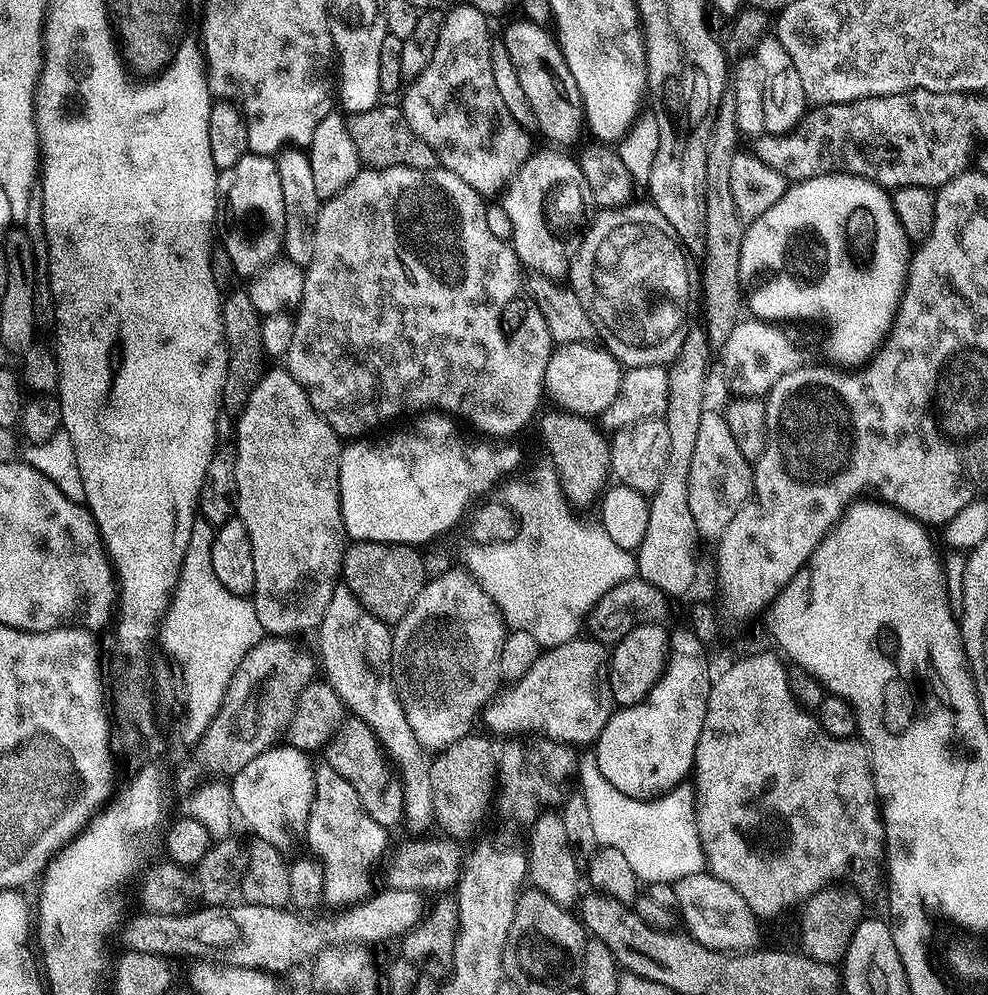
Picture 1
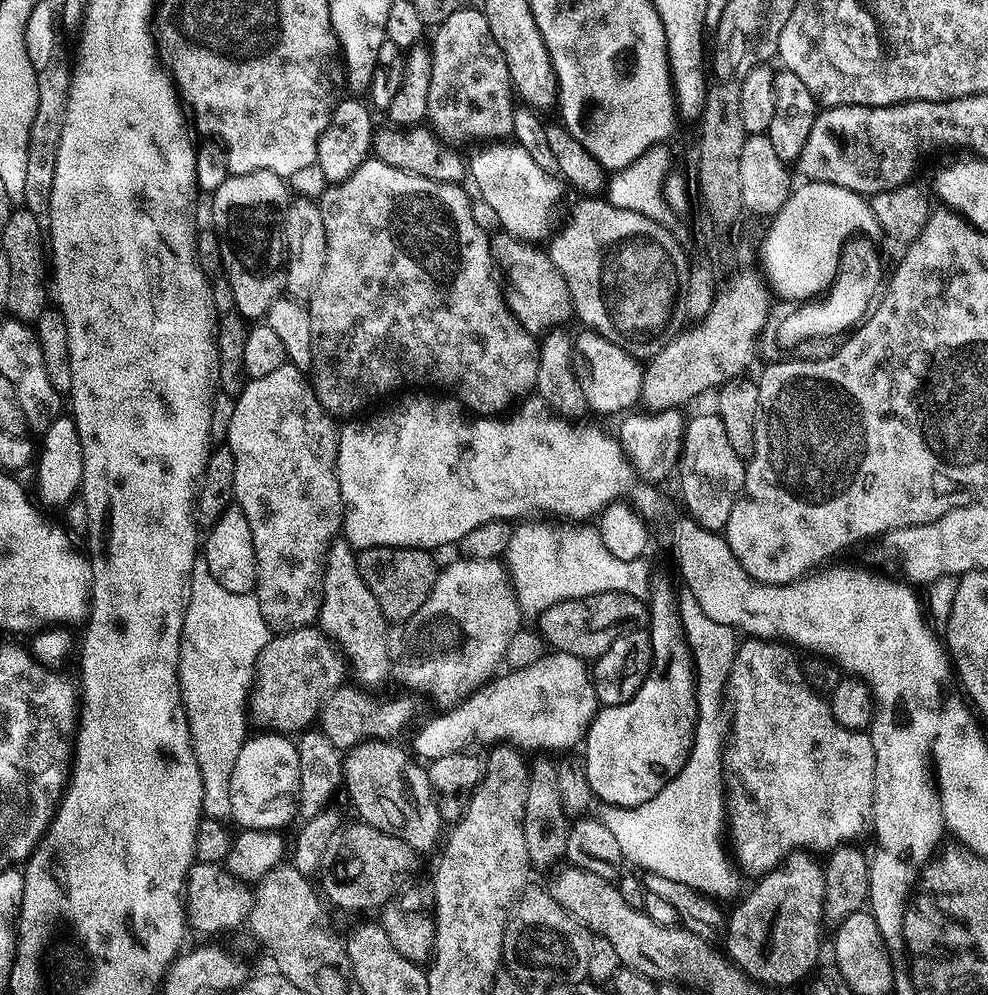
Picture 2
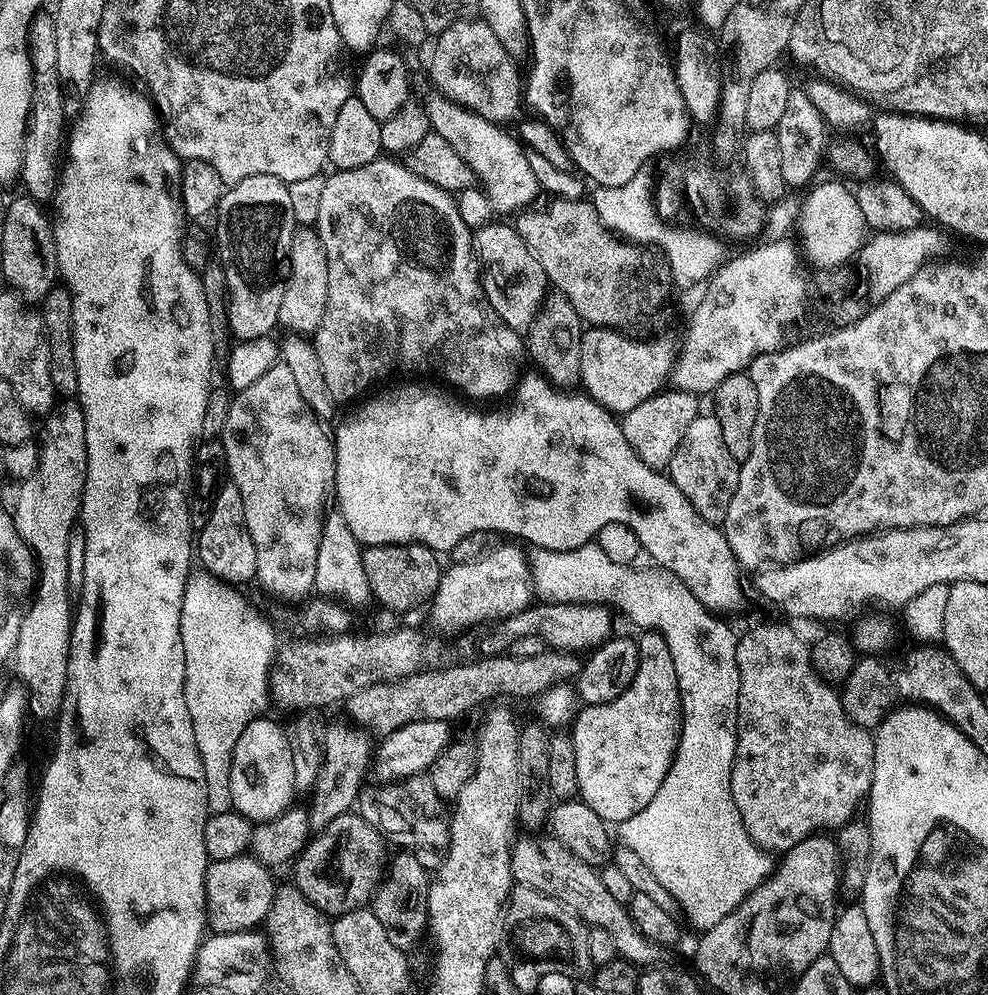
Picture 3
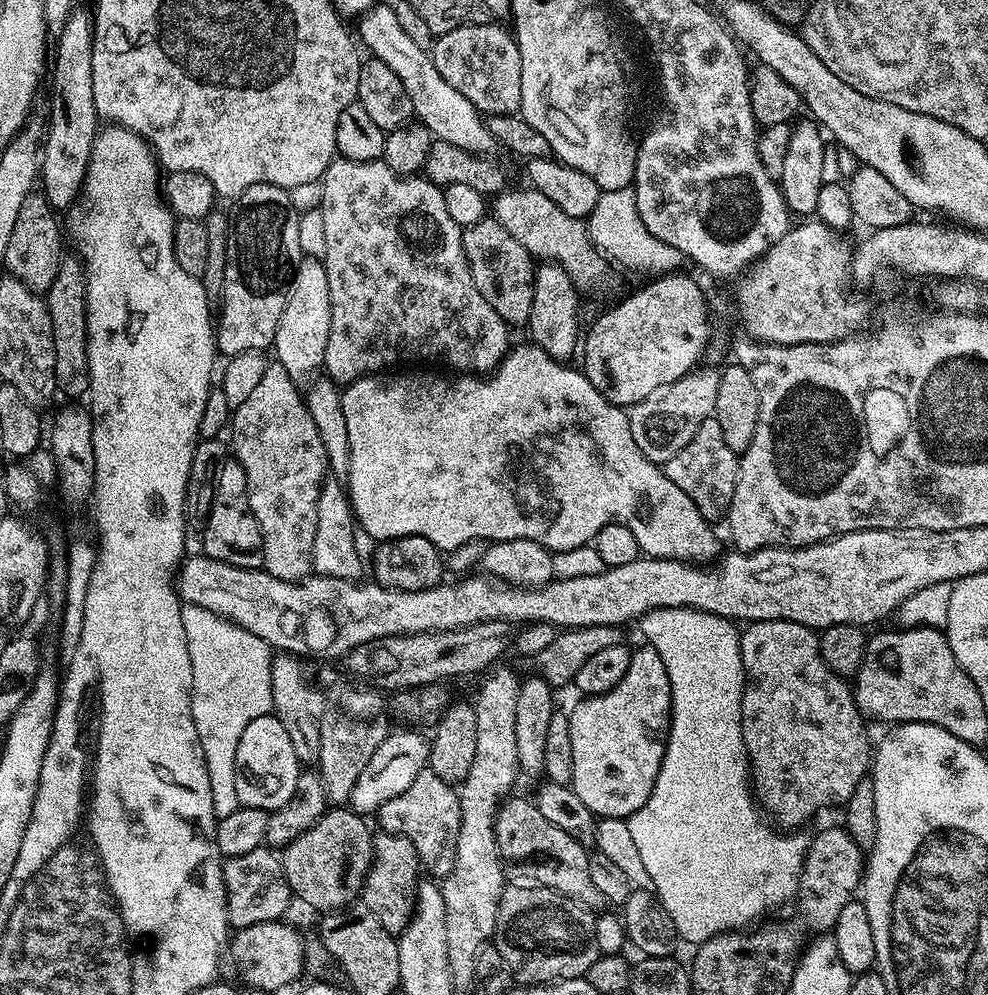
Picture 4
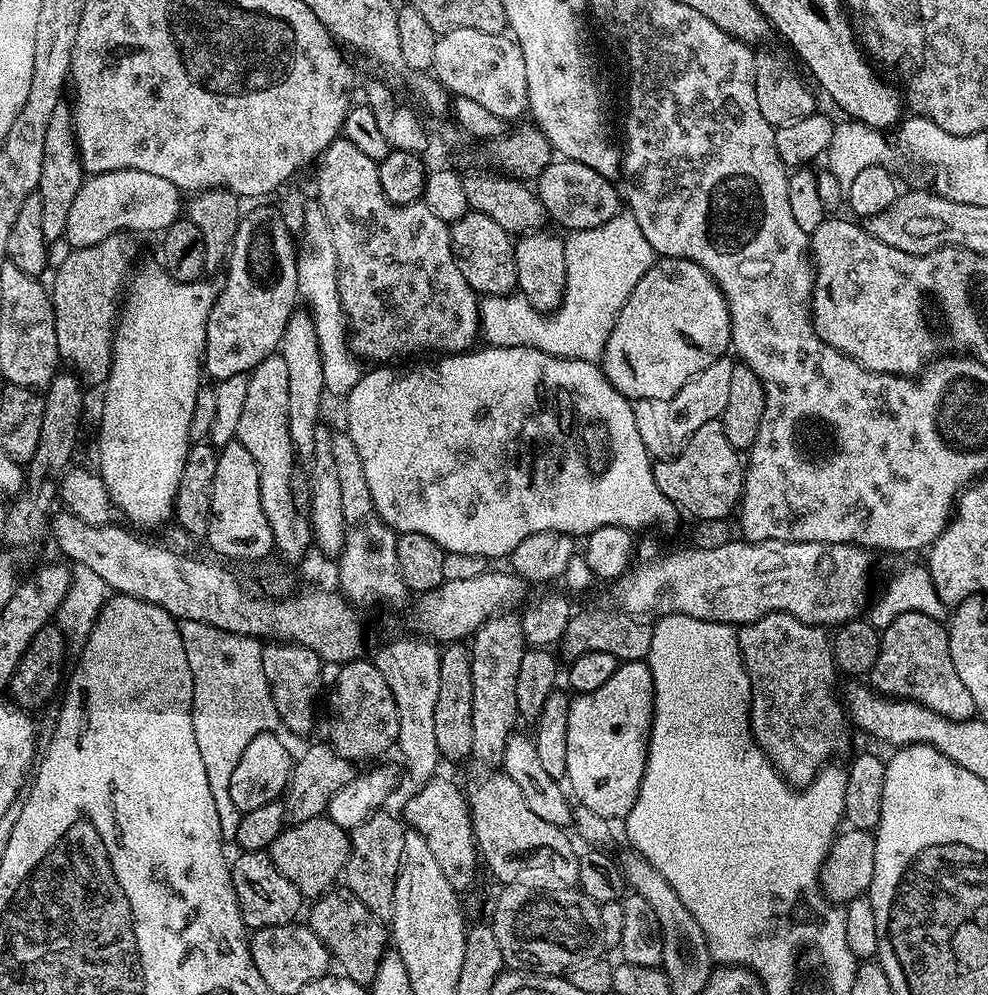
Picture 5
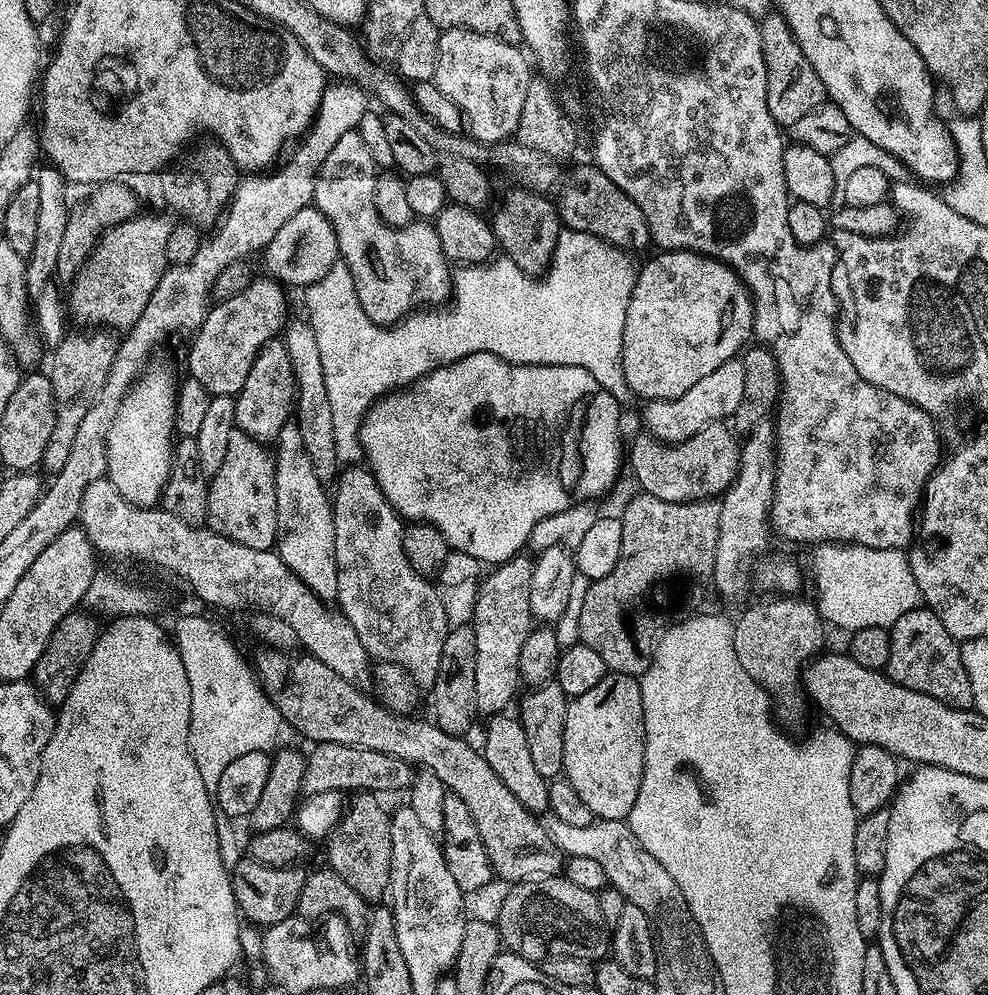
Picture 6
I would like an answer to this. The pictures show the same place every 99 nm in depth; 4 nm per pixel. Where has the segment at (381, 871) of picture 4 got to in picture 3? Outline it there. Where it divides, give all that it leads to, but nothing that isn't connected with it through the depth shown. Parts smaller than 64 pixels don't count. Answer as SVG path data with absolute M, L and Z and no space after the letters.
M400 850L391 857L386 875L370 901L372 913L376 915L378 922L382 922L382 930L386 930L386 938L390 938L390 942L399 949L411 950L429 931L429 883L429 869L424 868L422 862L418 862L418 858L414 858L412 852Z

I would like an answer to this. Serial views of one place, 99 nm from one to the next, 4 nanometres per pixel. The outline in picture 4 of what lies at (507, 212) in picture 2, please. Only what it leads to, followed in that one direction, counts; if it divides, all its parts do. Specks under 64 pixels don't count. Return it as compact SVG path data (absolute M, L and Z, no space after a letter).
M384 2L377 3L376 7L364 13L359 17L358 24L360 24L360 36L358 32L358 40L365 49L369 48L371 55L375 59L386 62L386 66L390 66L394 74L397 74L402 86L406 89L406 94L410 97L413 115L417 121L423 125L424 128L430 130L436 140L449 142L452 146L459 146L467 152L478 152L481 154L489 153L495 149L496 143L489 132L481 113L479 113L473 103L468 98L463 97L450 86L443 78L442 74L438 73L437 67L434 66L429 49L422 46L414 46L414 42L407 36L406 30L402 30L402 26L398 26L398 14L395 7L391 3L384 4Z

